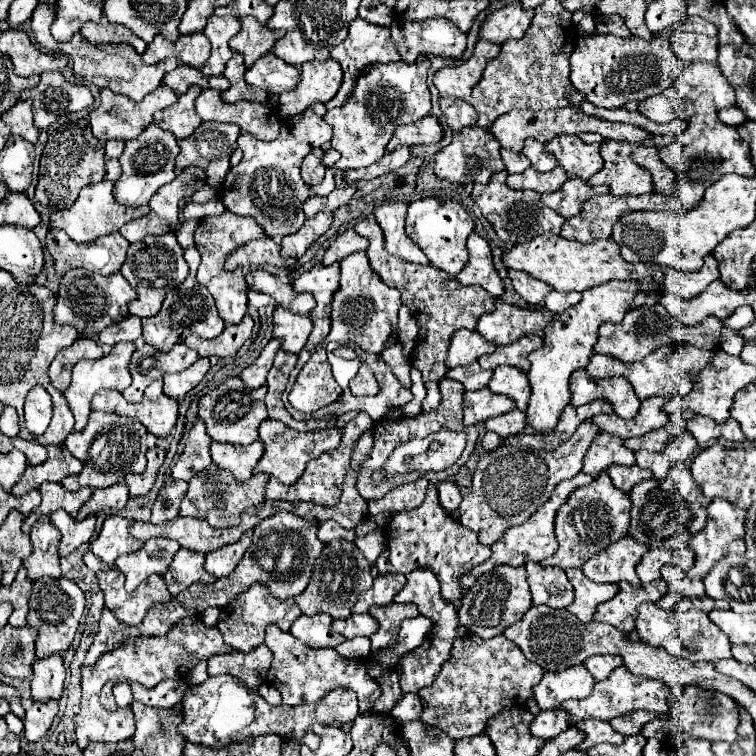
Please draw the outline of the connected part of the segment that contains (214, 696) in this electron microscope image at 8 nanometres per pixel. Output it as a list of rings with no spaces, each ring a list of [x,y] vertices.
[[[212,676],[204,684],[188,688],[184,694],[184,724],[180,724],[180,734],[200,746],[224,748],[230,742],[240,742],[250,736],[278,734],[284,740],[300,740],[314,724],[318,726],[340,726],[352,722],[358,712],[356,694],[350,690],[332,690],[324,700],[316,704],[302,706],[270,706],[258,692],[246,688],[244,682],[234,676]]]

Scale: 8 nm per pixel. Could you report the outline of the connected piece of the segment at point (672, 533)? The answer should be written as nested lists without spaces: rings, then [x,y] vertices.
[[[676,464],[664,480],[644,480],[630,490],[632,500],[632,522],[628,536],[648,548],[684,548],[688,540],[696,536],[706,524],[706,508],[712,500],[708,500],[702,488],[690,474],[690,468],[684,464]]]

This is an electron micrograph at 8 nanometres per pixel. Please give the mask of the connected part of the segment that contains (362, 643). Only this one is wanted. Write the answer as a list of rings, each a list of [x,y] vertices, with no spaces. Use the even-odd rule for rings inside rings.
[[[352,638],[342,642],[340,646],[336,646],[336,650],[344,656],[344,658],[358,658],[364,660],[370,654],[370,639],[369,638]]]

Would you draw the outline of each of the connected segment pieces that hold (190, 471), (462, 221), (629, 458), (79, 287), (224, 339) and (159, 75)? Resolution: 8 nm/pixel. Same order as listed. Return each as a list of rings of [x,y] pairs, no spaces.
[[[198,418],[196,424],[192,426],[190,434],[188,434],[184,452],[180,454],[176,466],[172,468],[172,478],[190,482],[192,476],[196,476],[198,472],[204,472],[204,468],[208,468],[212,464],[212,458],[210,458],[210,452],[208,452],[210,442],[212,440],[206,434],[204,422]]]
[[[424,198],[416,200],[408,206],[406,214],[406,236],[422,248],[422,252],[428,256],[430,264],[444,270],[448,276],[456,276],[464,264],[468,262],[468,250],[466,250],[466,238],[474,230],[472,216],[454,200],[450,198]]]
[[[598,434],[596,440],[590,444],[586,456],[584,456],[584,468],[582,472],[590,476],[598,476],[602,470],[606,470],[610,464],[624,464],[632,466],[634,452],[624,448],[624,442],[612,434]]]
[[[82,268],[68,270],[60,280],[58,300],[54,306],[56,324],[74,326],[82,338],[96,338],[106,326],[128,318],[128,304],[136,300],[136,292],[130,288],[128,280],[116,272],[110,276],[82,272]]]
[[[246,314],[242,318],[240,324],[234,326],[226,326],[224,332],[212,340],[204,340],[200,336],[188,336],[184,340],[186,346],[192,346],[200,358],[210,358],[210,356],[218,356],[218,358],[234,358],[236,352],[242,348],[242,344],[250,338],[252,332],[252,318]]]
[[[74,38],[70,42],[54,42],[56,50],[62,54],[68,54],[72,60],[72,70],[74,76],[78,80],[86,80],[98,88],[110,88],[112,92],[118,94],[126,94],[132,100],[142,100],[148,92],[152,92],[154,88],[160,86],[164,74],[168,74],[170,70],[174,70],[178,66],[176,58],[166,58],[154,66],[144,64],[142,56],[130,46],[130,44],[102,44],[102,46],[94,46],[84,38]]]

